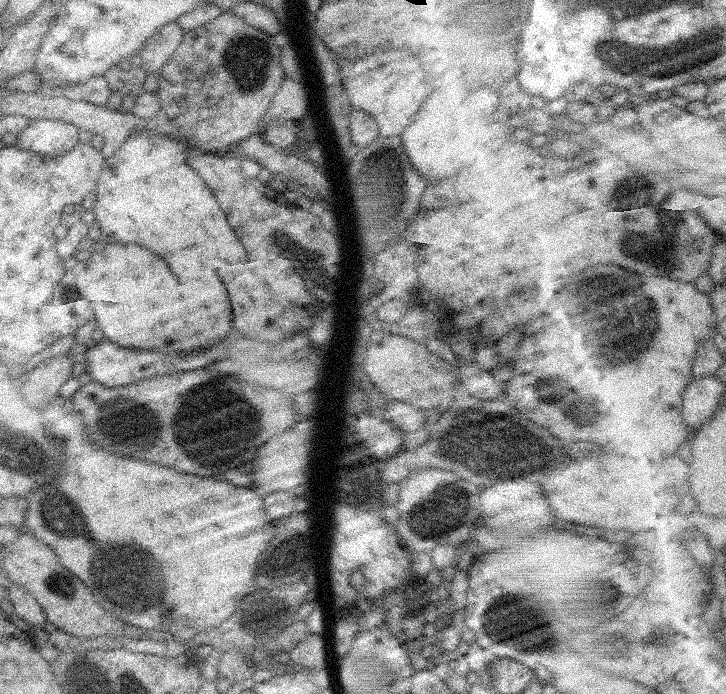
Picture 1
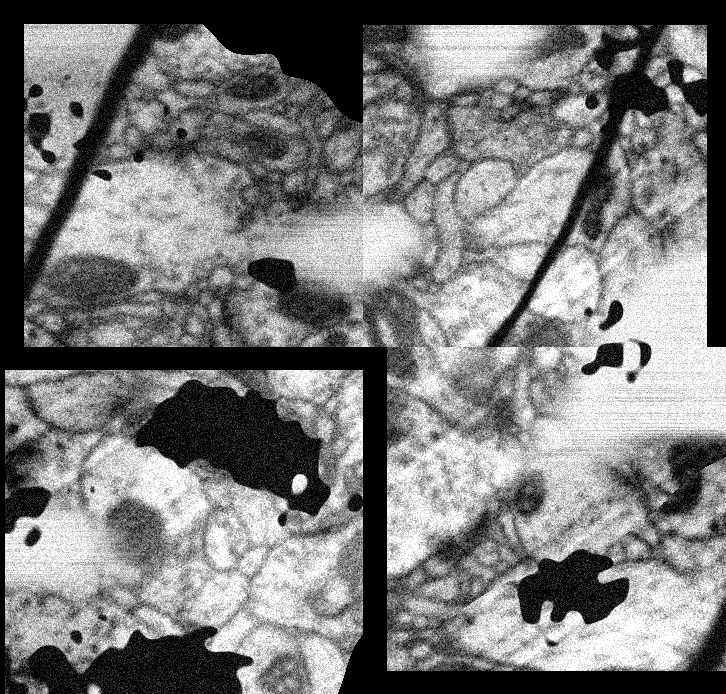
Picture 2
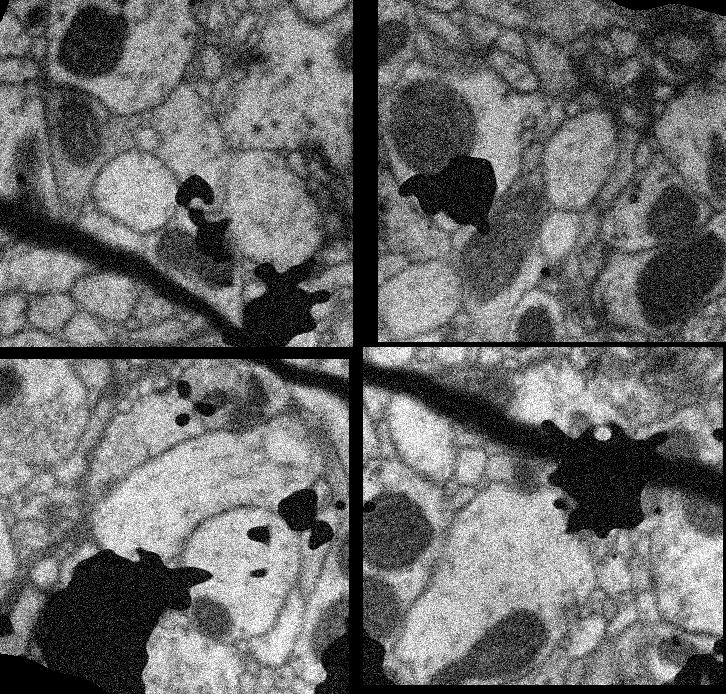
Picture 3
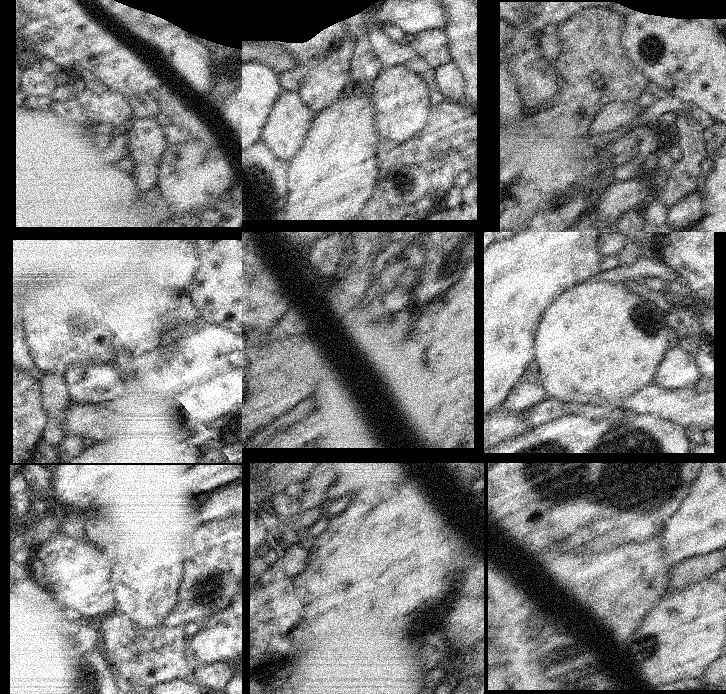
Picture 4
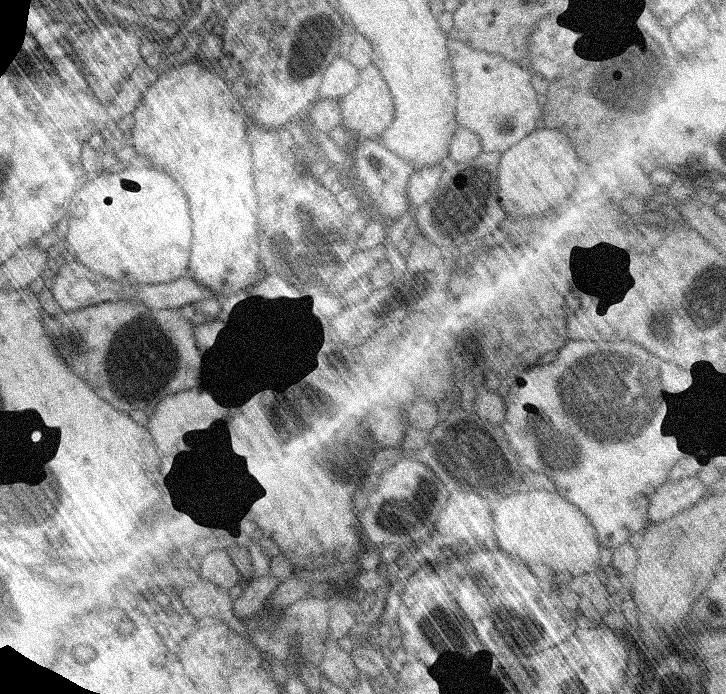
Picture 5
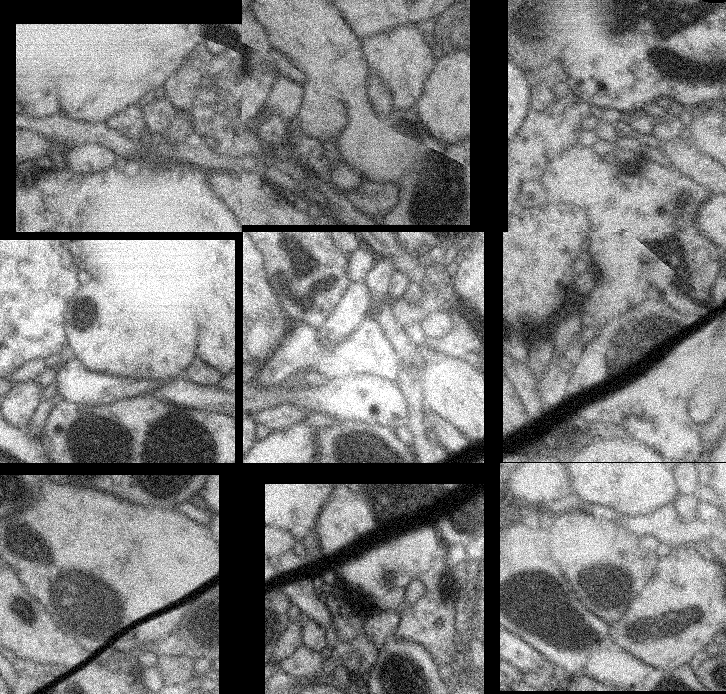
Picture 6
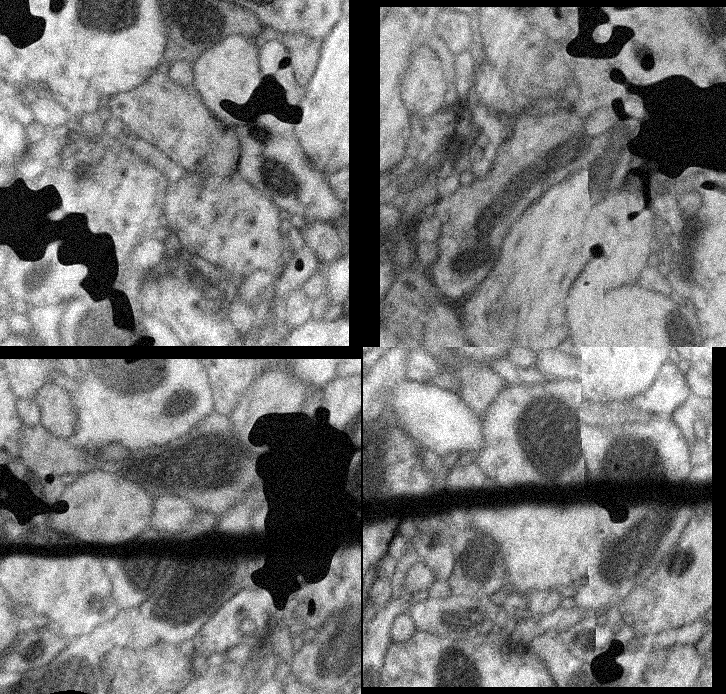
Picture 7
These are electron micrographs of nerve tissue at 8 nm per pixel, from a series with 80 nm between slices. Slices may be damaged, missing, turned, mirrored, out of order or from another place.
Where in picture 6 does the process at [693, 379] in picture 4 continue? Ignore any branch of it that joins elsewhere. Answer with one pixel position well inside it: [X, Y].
[75, 385]

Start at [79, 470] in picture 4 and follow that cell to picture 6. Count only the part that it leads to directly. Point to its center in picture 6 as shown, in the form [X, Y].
[621, 473]

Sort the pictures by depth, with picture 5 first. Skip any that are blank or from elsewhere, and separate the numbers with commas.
5, 1, 6, 3, 7, 2, 4

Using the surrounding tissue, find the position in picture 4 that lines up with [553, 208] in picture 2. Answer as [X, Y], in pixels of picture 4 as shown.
[333, 146]

